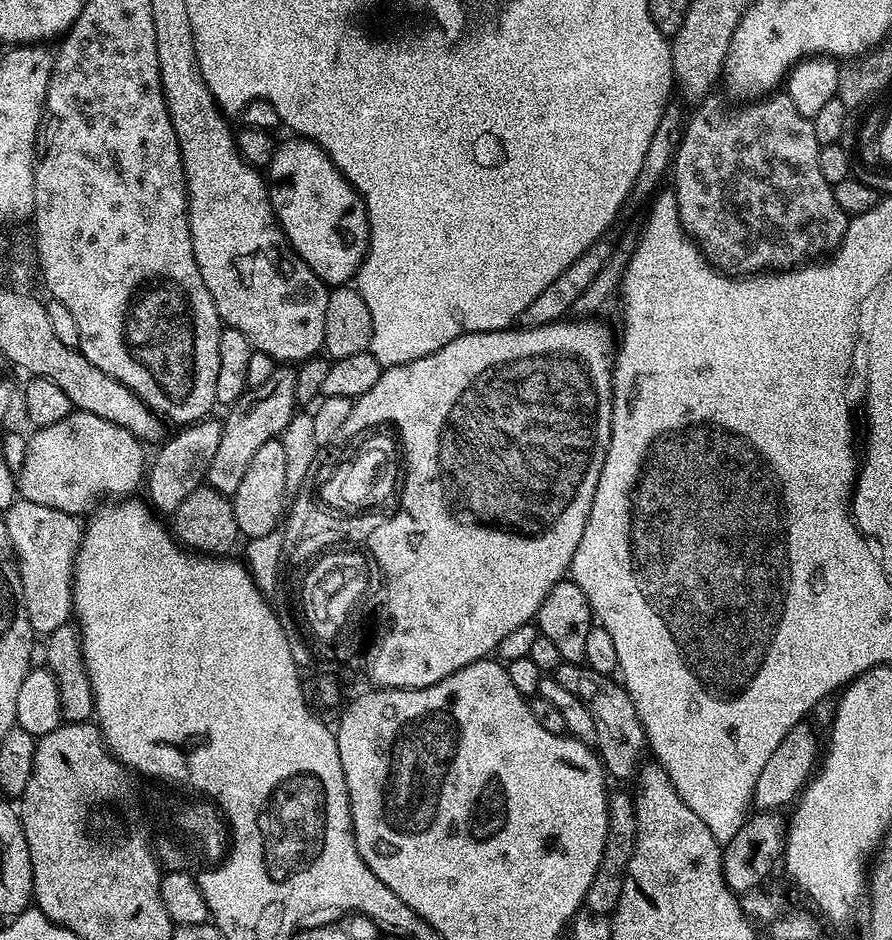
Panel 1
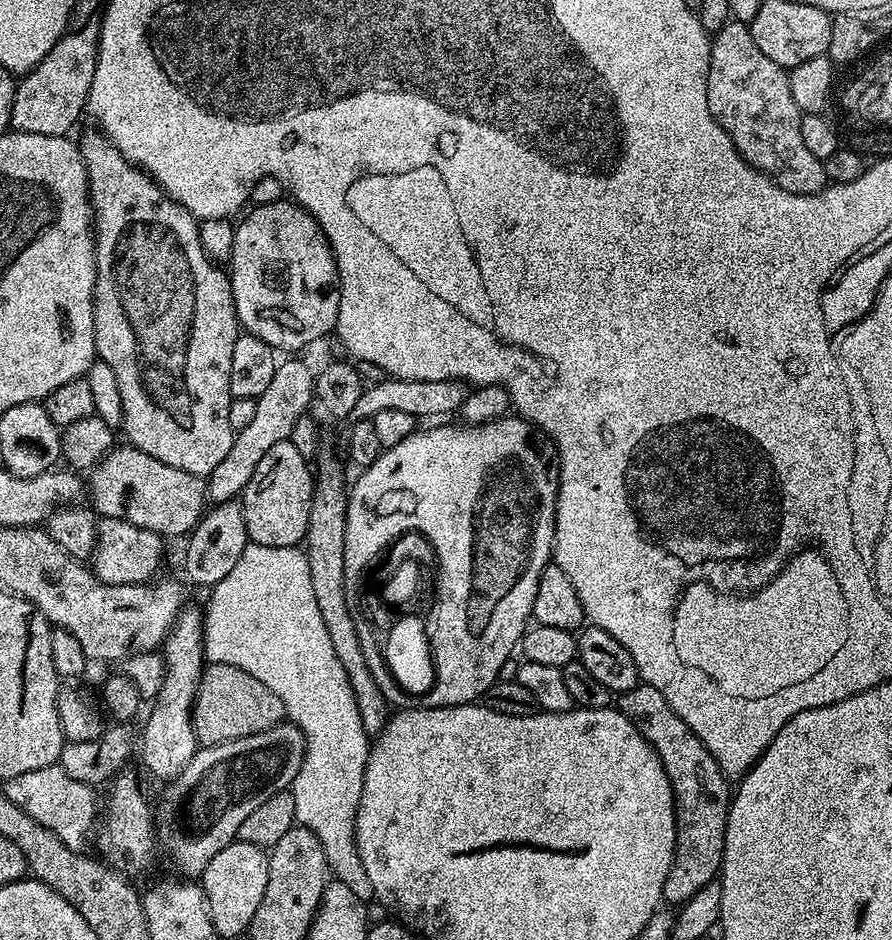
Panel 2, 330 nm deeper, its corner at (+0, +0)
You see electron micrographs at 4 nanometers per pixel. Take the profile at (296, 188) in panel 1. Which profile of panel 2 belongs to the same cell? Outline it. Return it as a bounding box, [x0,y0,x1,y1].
[230,198,340,354]

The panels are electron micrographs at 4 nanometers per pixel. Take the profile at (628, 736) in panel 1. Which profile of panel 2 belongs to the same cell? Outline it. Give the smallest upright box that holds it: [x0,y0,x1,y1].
[618,682,730,906]

